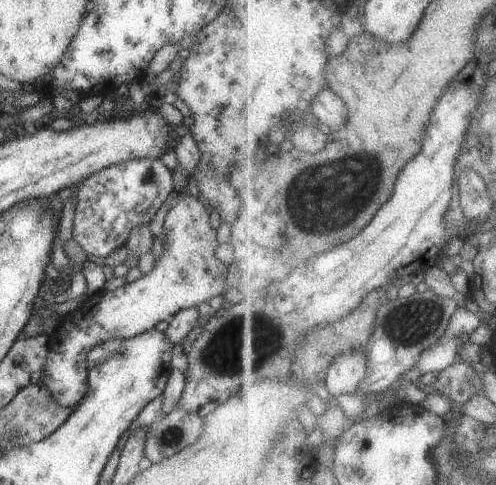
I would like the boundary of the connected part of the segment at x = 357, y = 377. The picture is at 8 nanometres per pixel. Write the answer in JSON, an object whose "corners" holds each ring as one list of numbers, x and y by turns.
{"corners":[[349,351,341,355,331,366,325,389,338,398,347,394,358,394,369,373,366,352]]}

